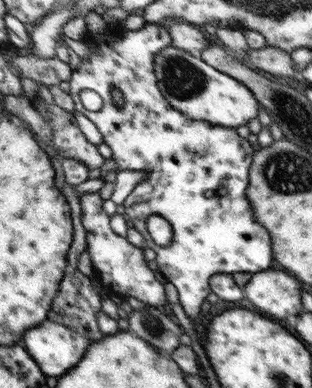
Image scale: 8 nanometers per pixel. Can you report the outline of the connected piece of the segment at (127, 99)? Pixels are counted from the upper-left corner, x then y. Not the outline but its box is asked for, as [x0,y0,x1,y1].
[69,24,271,320]

